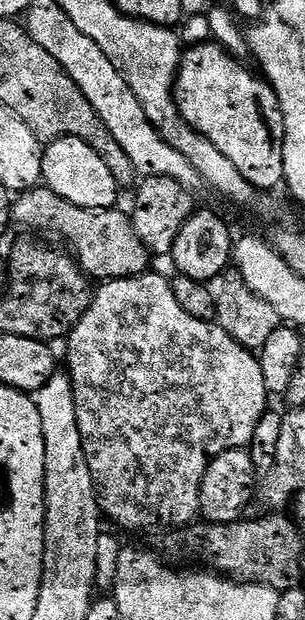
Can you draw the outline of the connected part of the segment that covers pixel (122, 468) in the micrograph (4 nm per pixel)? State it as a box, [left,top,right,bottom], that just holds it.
[65,270,268,532]

